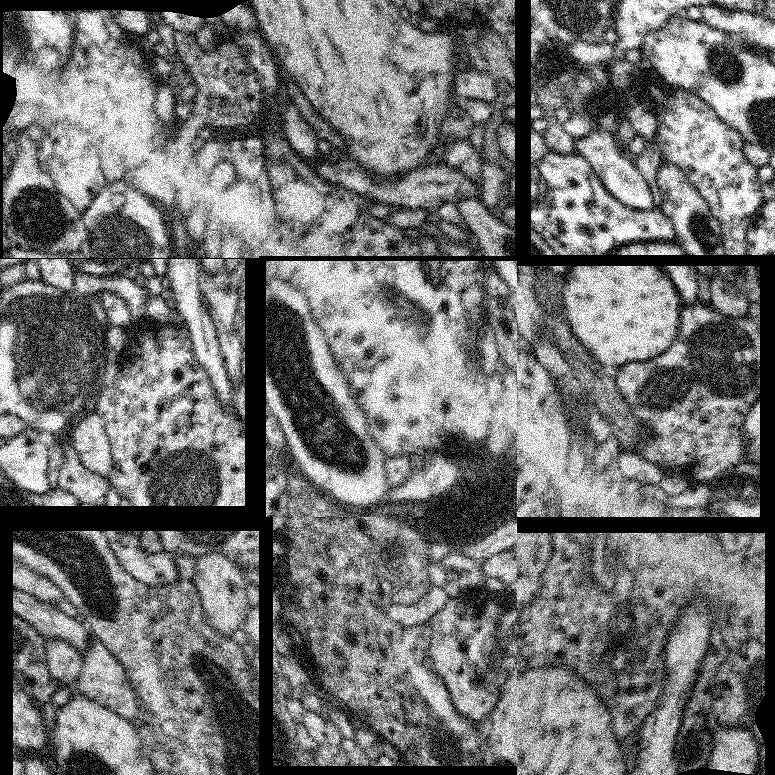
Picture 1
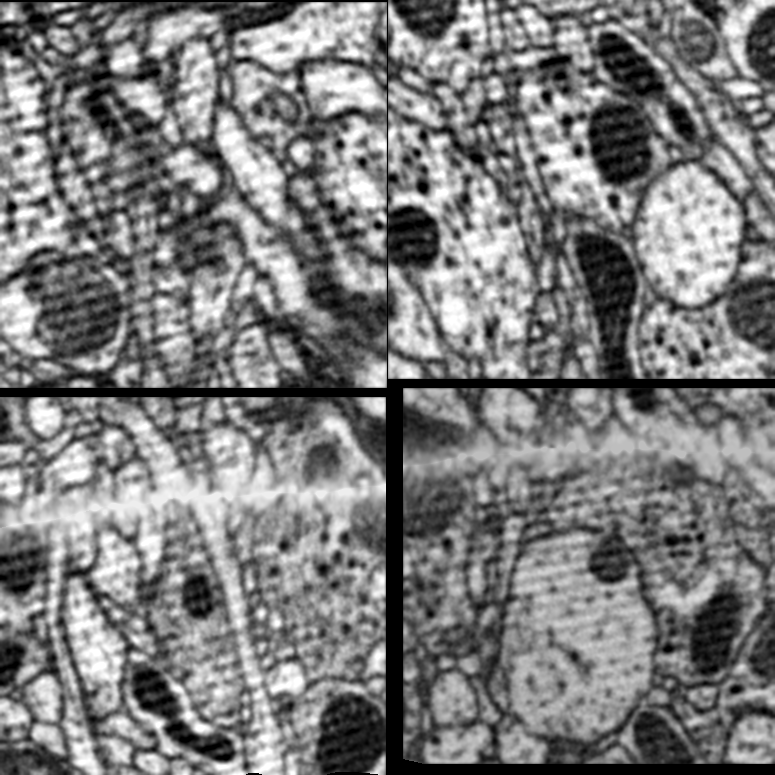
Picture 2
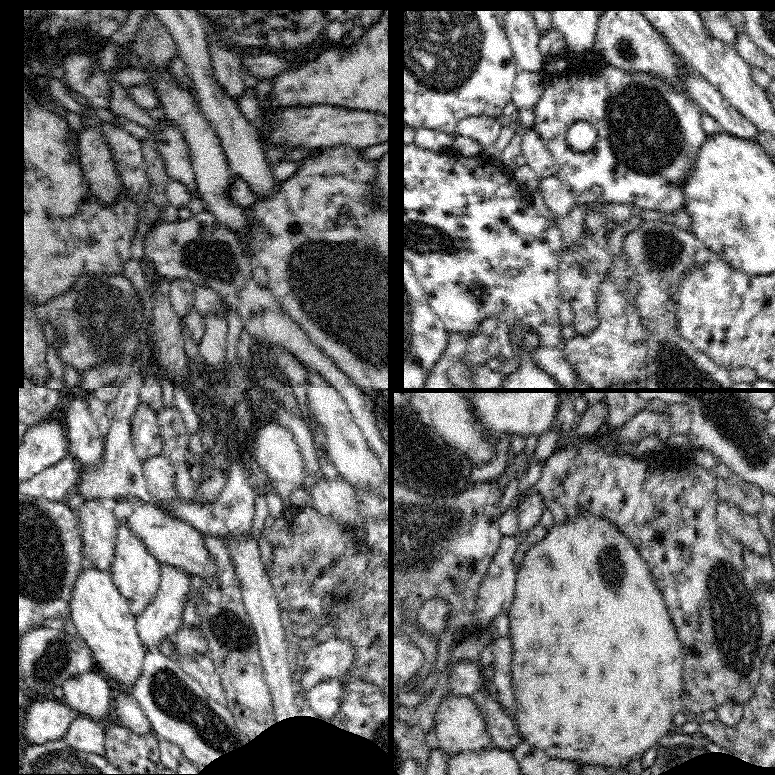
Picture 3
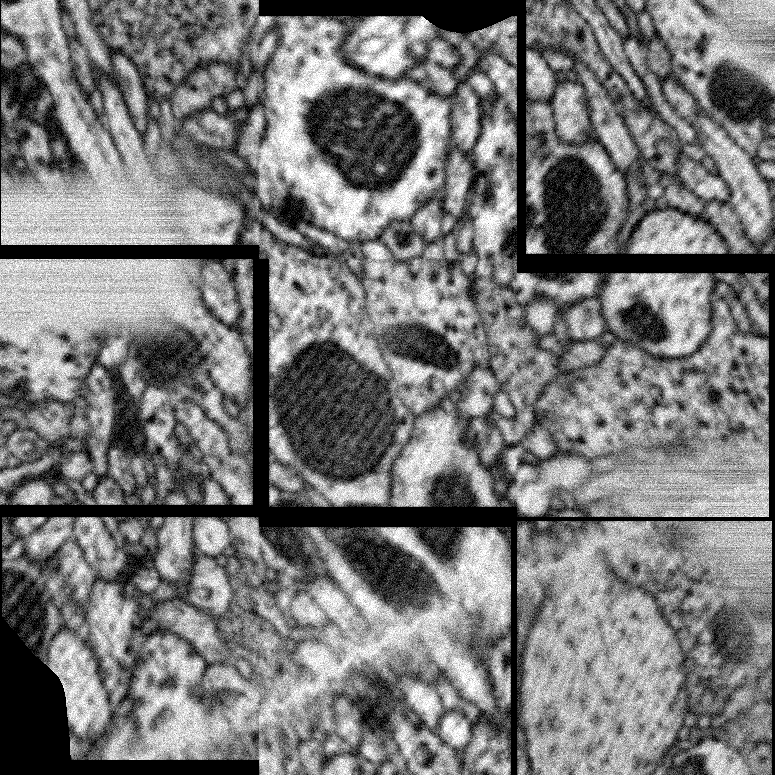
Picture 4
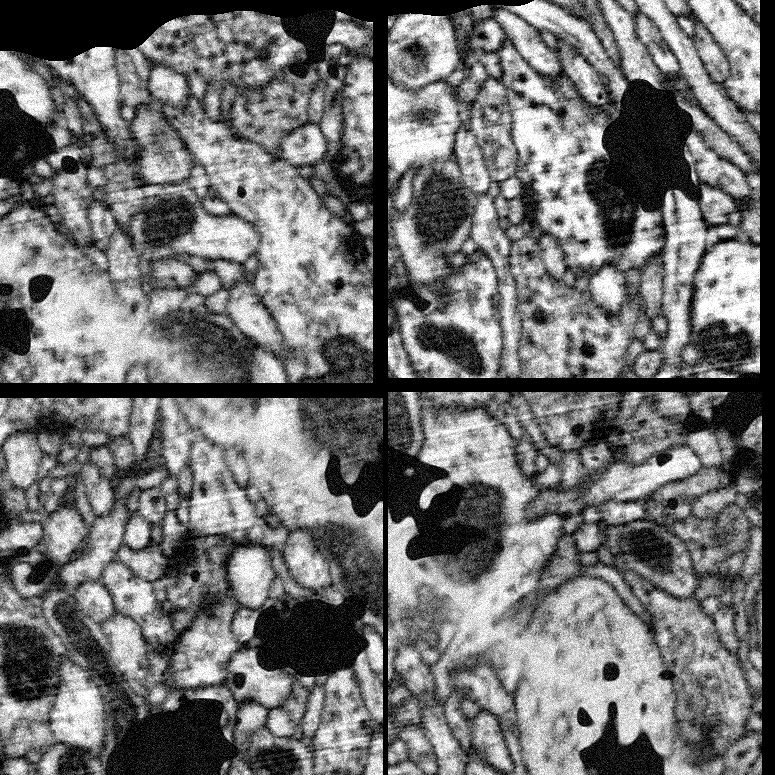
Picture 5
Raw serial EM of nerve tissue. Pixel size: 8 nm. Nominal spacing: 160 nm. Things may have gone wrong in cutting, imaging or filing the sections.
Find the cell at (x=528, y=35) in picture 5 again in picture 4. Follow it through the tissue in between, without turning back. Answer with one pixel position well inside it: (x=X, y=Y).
(x=539, y=83)

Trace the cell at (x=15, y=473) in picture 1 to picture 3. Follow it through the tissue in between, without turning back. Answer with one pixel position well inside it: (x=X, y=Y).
(x=85, y=442)

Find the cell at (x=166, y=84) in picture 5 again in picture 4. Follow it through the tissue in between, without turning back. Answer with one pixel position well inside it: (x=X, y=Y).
(x=127, y=76)

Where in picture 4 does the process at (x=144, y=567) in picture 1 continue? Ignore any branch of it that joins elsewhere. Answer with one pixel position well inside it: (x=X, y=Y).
(x=112, y=500)

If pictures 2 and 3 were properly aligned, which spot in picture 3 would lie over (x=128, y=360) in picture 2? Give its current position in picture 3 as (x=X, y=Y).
(x=158, y=375)

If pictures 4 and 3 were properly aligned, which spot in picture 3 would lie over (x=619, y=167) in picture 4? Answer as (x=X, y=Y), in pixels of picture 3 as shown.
(x=676, y=77)

